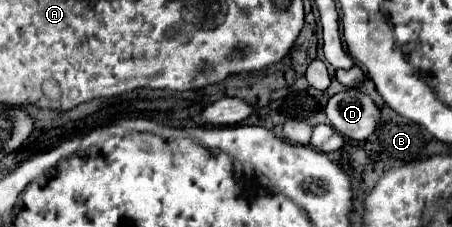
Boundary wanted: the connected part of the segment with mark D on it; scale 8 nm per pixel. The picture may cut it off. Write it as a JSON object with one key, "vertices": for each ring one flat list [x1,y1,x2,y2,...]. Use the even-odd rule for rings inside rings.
{"vertices":[[350,88,346,92,334,94,326,104,326,116,336,132,346,138,366,140,380,122,380,108,374,100,360,92,358,88]]}

